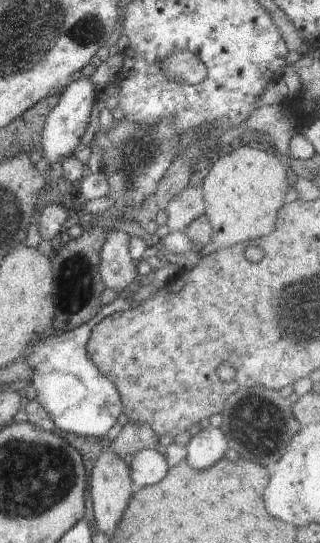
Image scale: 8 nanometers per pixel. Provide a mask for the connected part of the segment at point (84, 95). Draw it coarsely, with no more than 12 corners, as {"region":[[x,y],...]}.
{"region":[[77,75],[50,112],[42,148],[70,156],[90,124],[95,86]]}

